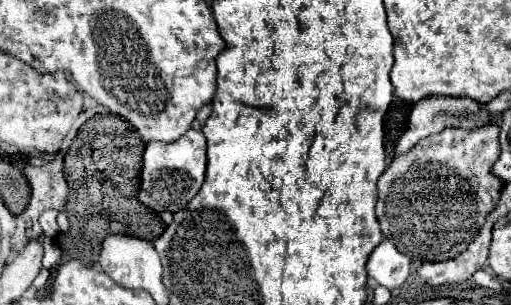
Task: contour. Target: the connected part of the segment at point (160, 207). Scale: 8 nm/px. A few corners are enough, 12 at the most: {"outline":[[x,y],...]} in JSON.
{"outline":[[207,140],[149,142],[139,200],[177,212],[205,180]]}

